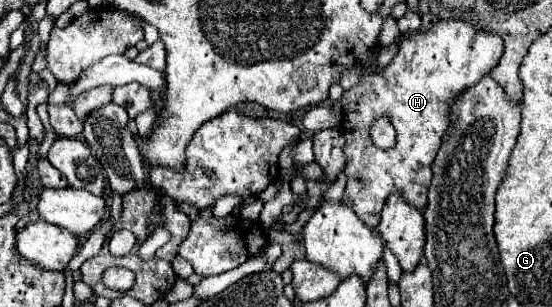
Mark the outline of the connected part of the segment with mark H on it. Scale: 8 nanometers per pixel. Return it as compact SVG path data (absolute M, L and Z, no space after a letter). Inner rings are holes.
M439 20L425 32L403 36L395 58L381 74L367 74L361 84L345 92L341 132L347 136L347 188L341 202L351 206L369 228L379 224L383 202L391 192L401 192L413 206L427 204L431 164L449 126L447 104L495 68L503 44L499 34L483 32L467 20ZM381 116L387 116L397 132L397 144L391 150L379 150L369 134L371 124Z

